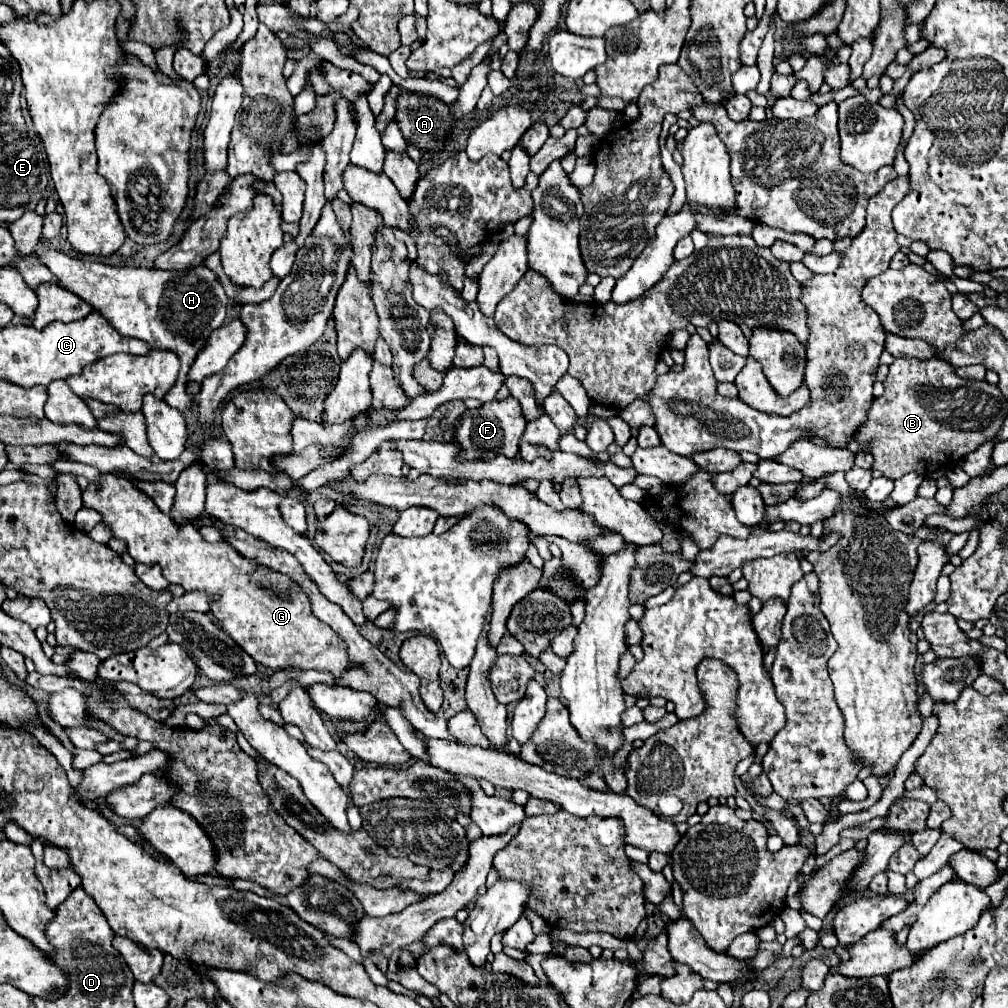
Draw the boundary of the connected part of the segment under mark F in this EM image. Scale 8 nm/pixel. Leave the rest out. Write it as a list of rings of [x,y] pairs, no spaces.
[[[508,397],[504,401],[492,401],[482,405],[480,409],[466,411],[456,431],[456,443],[464,449],[460,453],[460,459],[492,459],[496,455],[512,459],[518,455],[518,445],[524,429],[524,413],[520,413],[520,403],[514,397]]]

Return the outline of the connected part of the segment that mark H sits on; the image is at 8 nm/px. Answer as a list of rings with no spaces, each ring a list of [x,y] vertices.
[[[40,241],[34,249],[38,261],[46,265],[54,277],[56,285],[72,291],[86,303],[90,303],[96,311],[100,311],[112,327],[126,337],[138,337],[146,341],[150,347],[170,349],[180,357],[180,375],[176,385],[166,393],[164,401],[170,407],[186,411],[192,407],[194,397],[186,393],[186,375],[196,359],[196,353],[204,347],[208,333],[224,325],[228,311],[228,295],[224,293],[222,283],[216,273],[206,265],[190,267],[186,271],[162,271],[148,267],[112,267],[98,261],[74,259],[44,241]]]

